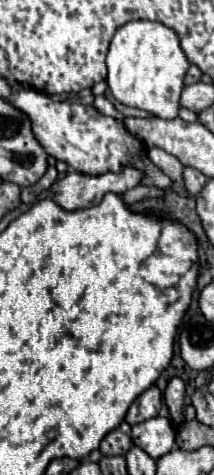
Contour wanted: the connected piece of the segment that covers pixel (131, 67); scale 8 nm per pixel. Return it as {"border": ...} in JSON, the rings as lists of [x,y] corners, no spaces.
{"border":[[[132,20],[120,26],[110,42],[106,56],[108,76],[106,84],[112,96],[130,108],[146,110],[158,118],[176,118],[180,108],[180,94],[184,88],[184,74],[188,70],[178,36],[168,26],[150,20]]]}

